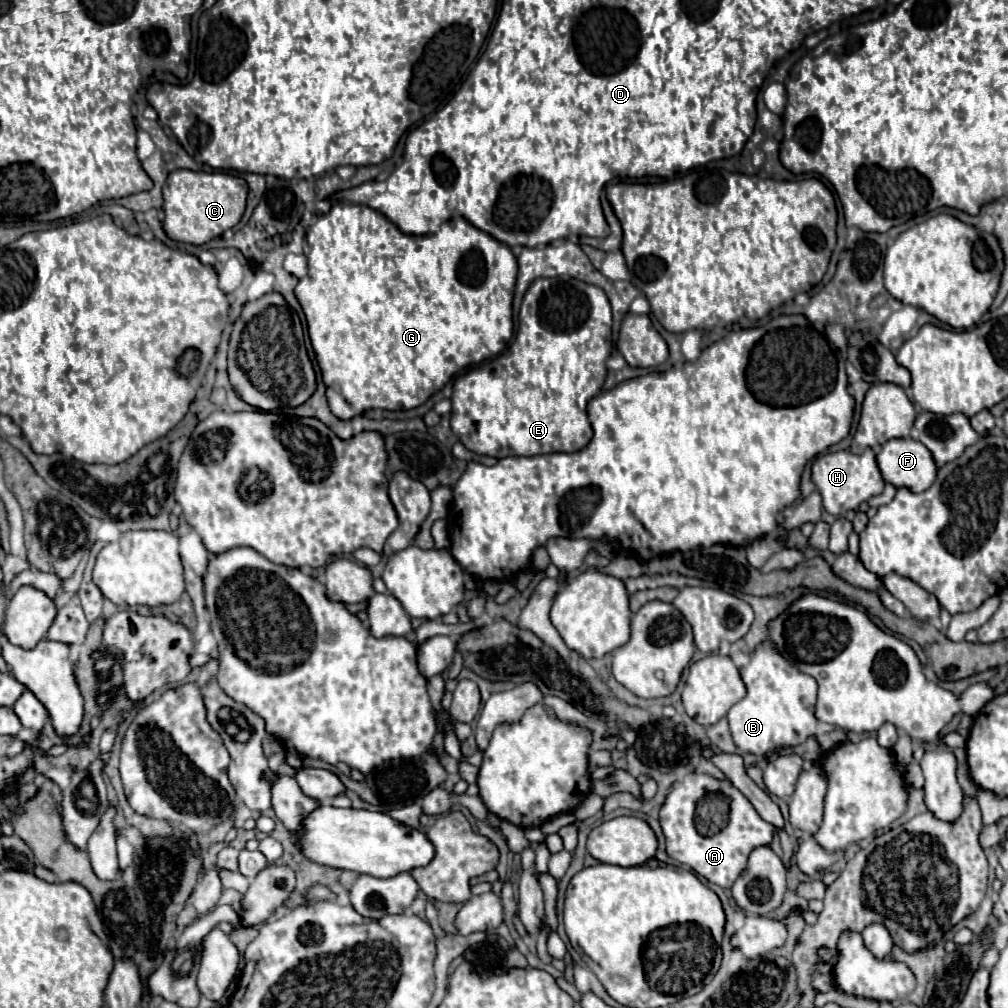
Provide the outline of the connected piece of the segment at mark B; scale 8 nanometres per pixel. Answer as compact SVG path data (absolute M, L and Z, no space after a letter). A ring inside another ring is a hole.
M772 640L754 648L748 666L740 668L740 676L748 694L728 712L730 732L740 752L766 756L778 748L804 744L810 736L814 736L818 724L814 716L818 684L812 676L794 668L794 664L778 652Z

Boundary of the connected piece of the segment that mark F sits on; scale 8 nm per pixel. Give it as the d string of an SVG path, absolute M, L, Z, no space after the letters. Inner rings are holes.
M910 438L888 440L882 446L876 460L878 460L878 468L882 472L884 482L896 488L910 488L910 492L924 492L936 480L936 464L930 456L930 450L918 440L910 440Z

